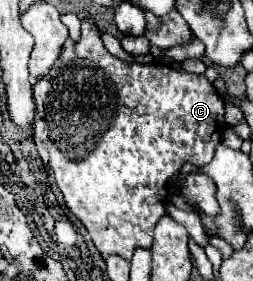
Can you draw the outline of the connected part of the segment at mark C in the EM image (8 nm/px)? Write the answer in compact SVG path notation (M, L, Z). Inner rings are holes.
M82 20L82 38L80 42L72 42L70 38L64 44L64 50L60 54L60 60L56 62L56 66L50 70L48 76L40 78L34 86L34 100L36 100L36 110L38 116L46 122L46 140L42 140L42 146L48 152L48 160L56 178L58 188L64 194L64 202L68 206L68 210L84 224L84 228L88 230L96 250L100 252L102 258L106 256L120 256L124 260L132 260L132 254L136 248L150 248L152 246L152 230L156 226L156 222L164 216L164 206L168 202L168 180L172 174L176 174L180 170L180 166L184 162L190 162L194 166L206 166L212 158L214 158L214 150L216 146L222 142L222 132L226 130L226 122L224 122L224 100L222 96L216 92L216 88L202 76L202 74L192 74L186 70L174 70L170 72L170 66L160 64L160 62L152 62L152 64L128 64L122 62L120 58L112 56L100 38L100 30L92 20Z

